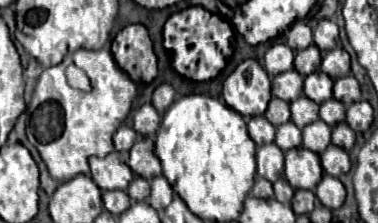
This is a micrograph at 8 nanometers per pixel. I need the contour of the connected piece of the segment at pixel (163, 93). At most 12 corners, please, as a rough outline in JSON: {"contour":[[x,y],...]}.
{"contour":[[160,84],[152,94],[152,106],[160,116],[174,100],[174,88]]}

